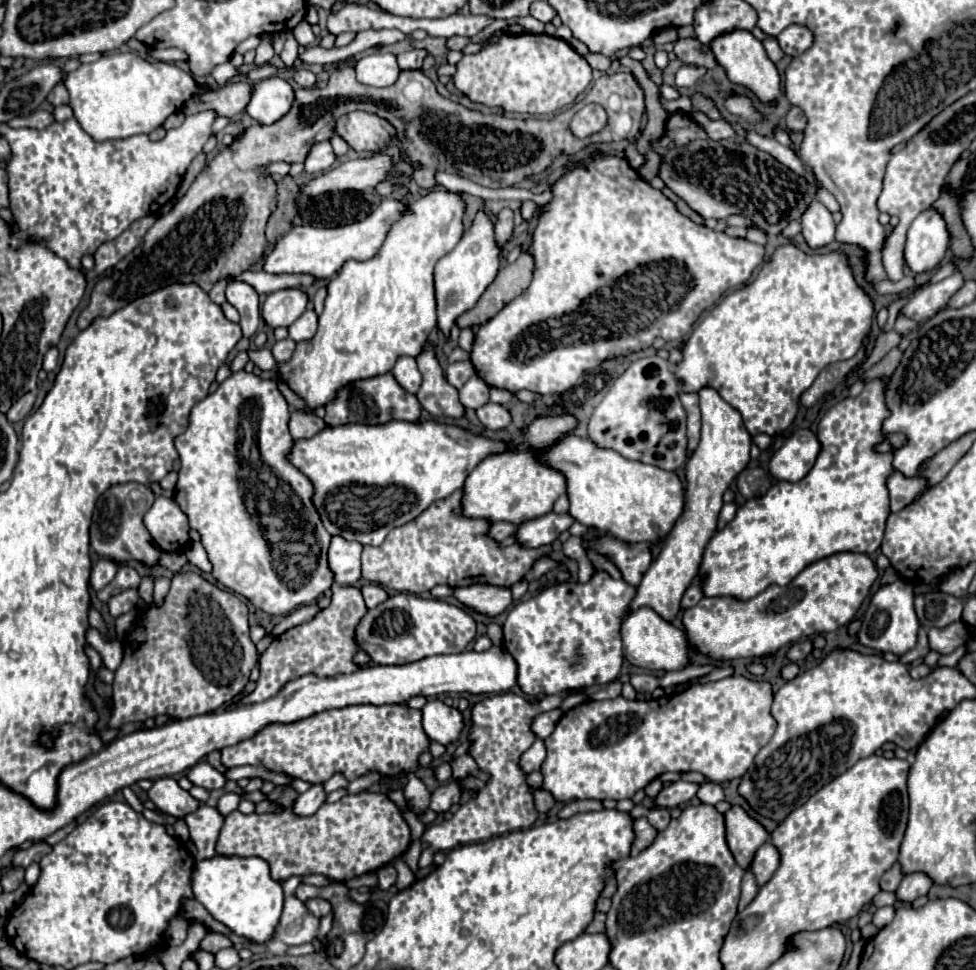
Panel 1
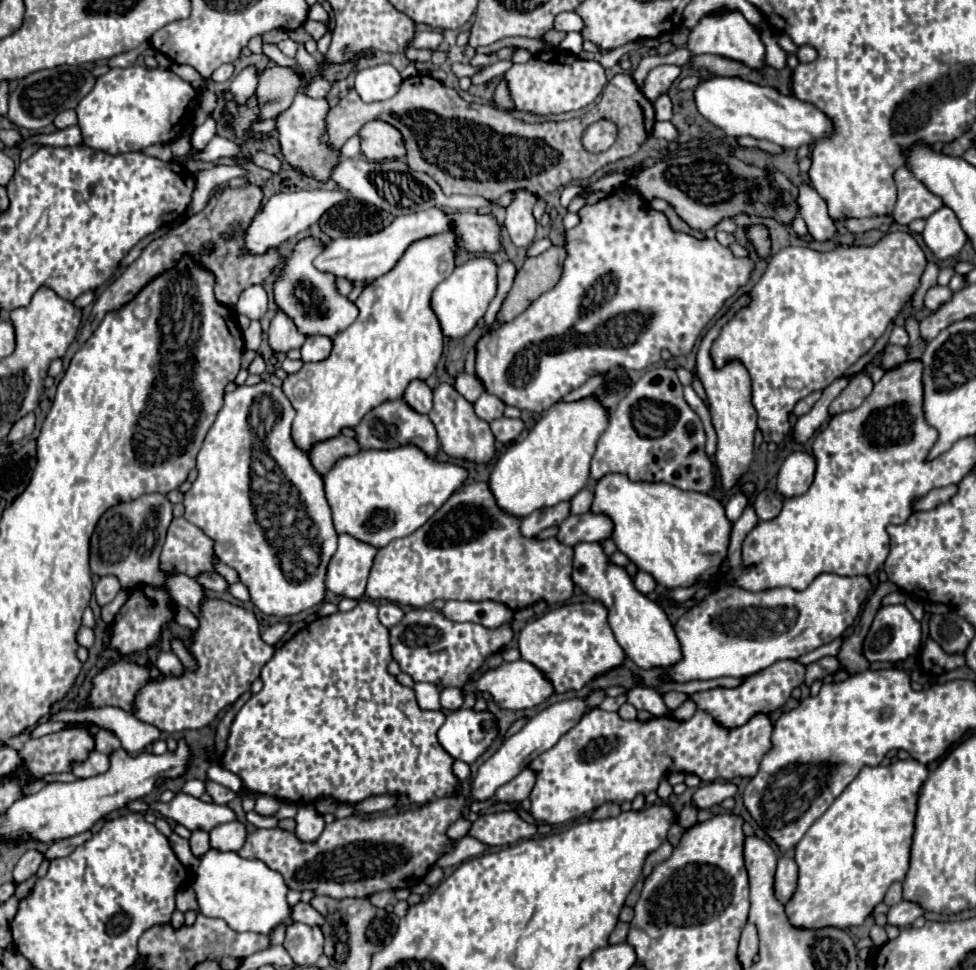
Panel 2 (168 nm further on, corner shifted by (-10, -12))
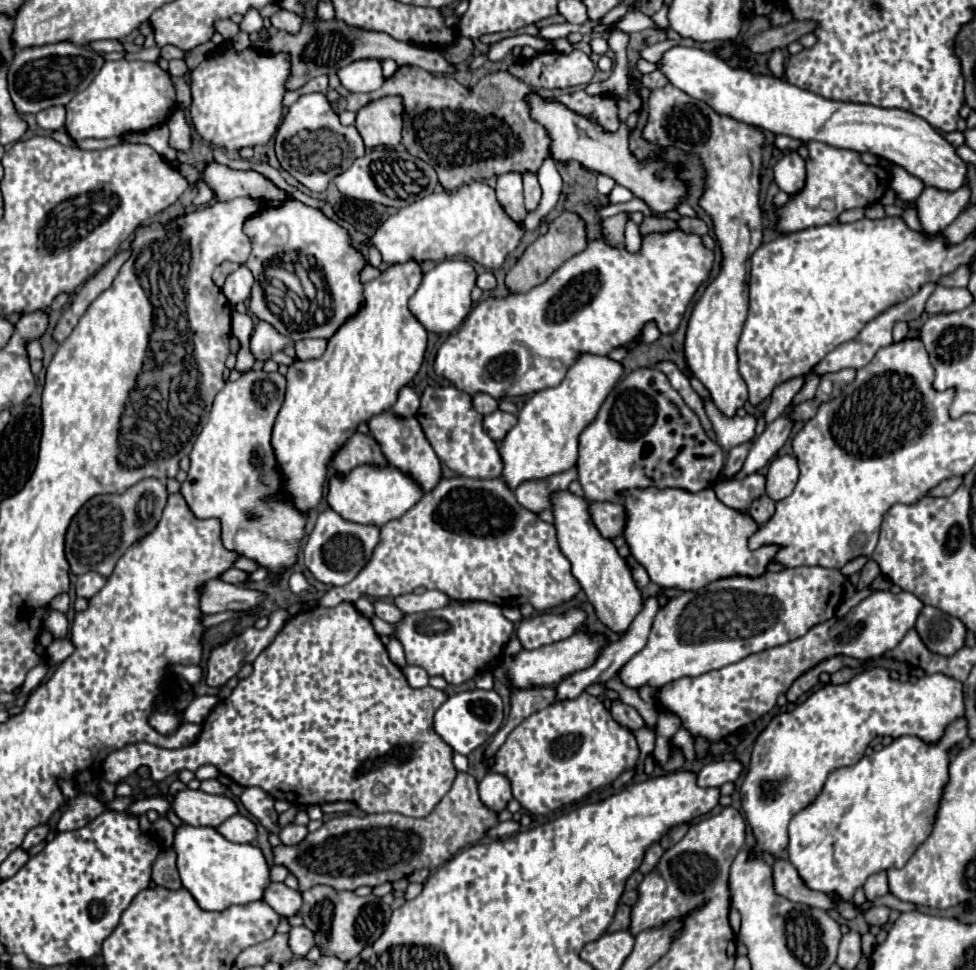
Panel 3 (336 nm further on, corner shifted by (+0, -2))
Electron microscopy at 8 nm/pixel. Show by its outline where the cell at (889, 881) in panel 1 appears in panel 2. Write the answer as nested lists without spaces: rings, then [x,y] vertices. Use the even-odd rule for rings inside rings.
[[[894,882],[894,884],[888,888],[888,892],[886,892],[886,896],[884,896],[884,902],[886,902],[886,906],[894,906],[894,904],[902,902],[902,884],[900,884],[900,882]]]

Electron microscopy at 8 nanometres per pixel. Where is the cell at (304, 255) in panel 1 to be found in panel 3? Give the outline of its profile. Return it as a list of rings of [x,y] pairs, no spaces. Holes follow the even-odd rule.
[[[472,182],[460,186],[456,192],[430,194],[400,208],[376,228],[366,246],[378,248],[382,260],[388,264],[406,262],[408,258],[418,262],[446,260],[462,254],[488,270],[496,270],[518,246],[520,236],[522,228],[504,214],[494,190],[484,182]]]

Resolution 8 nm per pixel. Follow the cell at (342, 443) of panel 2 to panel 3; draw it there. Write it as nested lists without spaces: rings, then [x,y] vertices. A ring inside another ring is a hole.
[[[352,434],[344,444],[342,448],[338,448],[332,456],[332,462],[330,466],[336,470],[336,472],[350,472],[352,468],[360,466],[360,464],[384,464],[386,458],[382,456],[380,448],[376,450],[376,440],[368,434]]]

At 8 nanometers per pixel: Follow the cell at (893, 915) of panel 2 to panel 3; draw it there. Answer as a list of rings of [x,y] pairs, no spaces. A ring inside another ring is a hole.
[[[876,906],[876,908],[870,908],[864,912],[864,918],[868,924],[876,924],[876,926],[882,926],[888,922],[888,916],[890,916],[890,908],[888,906]]]

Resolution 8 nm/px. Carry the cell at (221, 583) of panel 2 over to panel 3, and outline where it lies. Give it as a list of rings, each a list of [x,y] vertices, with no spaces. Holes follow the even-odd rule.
[[[228,568],[226,572],[222,572],[220,574],[220,580],[224,580],[224,582],[228,582],[228,584],[244,584],[246,582],[246,572],[242,572],[242,570],[236,570],[236,568]]]

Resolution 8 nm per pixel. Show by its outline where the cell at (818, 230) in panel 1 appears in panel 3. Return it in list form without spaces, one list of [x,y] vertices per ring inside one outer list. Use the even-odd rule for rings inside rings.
[[[790,152],[778,160],[774,166],[774,180],[780,190],[784,190],[788,196],[798,194],[806,186],[806,168],[804,160],[796,154]]]

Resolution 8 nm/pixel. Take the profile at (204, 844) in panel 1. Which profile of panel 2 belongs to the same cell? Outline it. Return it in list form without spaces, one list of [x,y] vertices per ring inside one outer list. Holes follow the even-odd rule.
[[[238,820],[234,822],[226,822],[226,824],[220,824],[216,826],[212,832],[210,832],[210,846],[216,848],[216,850],[232,850],[232,852],[238,852],[244,842],[246,842],[246,826]]]

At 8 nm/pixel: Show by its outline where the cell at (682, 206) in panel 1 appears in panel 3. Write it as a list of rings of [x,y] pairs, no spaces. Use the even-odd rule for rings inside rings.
[[[646,216],[644,222],[640,224],[642,234],[648,234],[648,232],[668,232],[668,230],[676,230],[676,228],[678,228],[678,224],[674,220],[660,218],[660,216]]]

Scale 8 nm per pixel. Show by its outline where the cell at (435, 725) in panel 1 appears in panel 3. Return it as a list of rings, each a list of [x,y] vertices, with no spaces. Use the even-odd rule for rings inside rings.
[[[466,690],[450,696],[434,714],[436,734],[458,754],[468,756],[482,746],[502,724],[502,698],[494,690]]]

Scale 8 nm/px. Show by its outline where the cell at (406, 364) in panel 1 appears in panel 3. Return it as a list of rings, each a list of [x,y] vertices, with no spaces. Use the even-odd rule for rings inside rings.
[[[404,386],[404,388],[398,392],[398,400],[396,400],[396,404],[392,406],[392,412],[398,414],[398,416],[408,418],[408,416],[414,416],[414,414],[416,414],[418,404],[420,404],[420,398],[418,398],[418,394],[414,392],[414,388]]]

